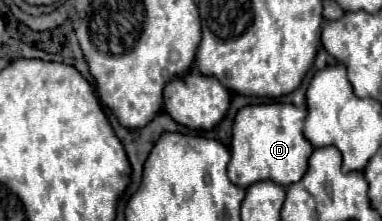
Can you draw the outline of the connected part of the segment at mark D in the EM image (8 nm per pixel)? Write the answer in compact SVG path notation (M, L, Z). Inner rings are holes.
M259 103L241 107L231 131L231 161L227 167L229 179L243 189L265 179L283 187L299 181L307 171L307 159L313 153L313 145L303 135L305 117L307 109L291 103Z

